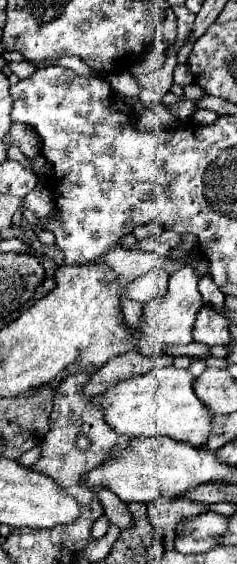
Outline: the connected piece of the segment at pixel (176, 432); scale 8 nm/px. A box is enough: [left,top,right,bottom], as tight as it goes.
[94,366,210,446]

